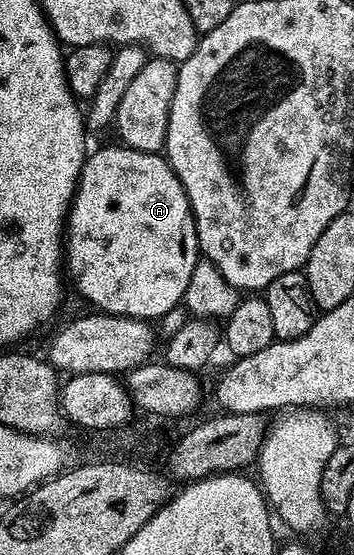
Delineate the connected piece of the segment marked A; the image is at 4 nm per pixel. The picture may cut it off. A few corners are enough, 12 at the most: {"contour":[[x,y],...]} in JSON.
{"contour":[[86,155],[63,260],[98,313],[185,299],[197,227],[164,155]]}

